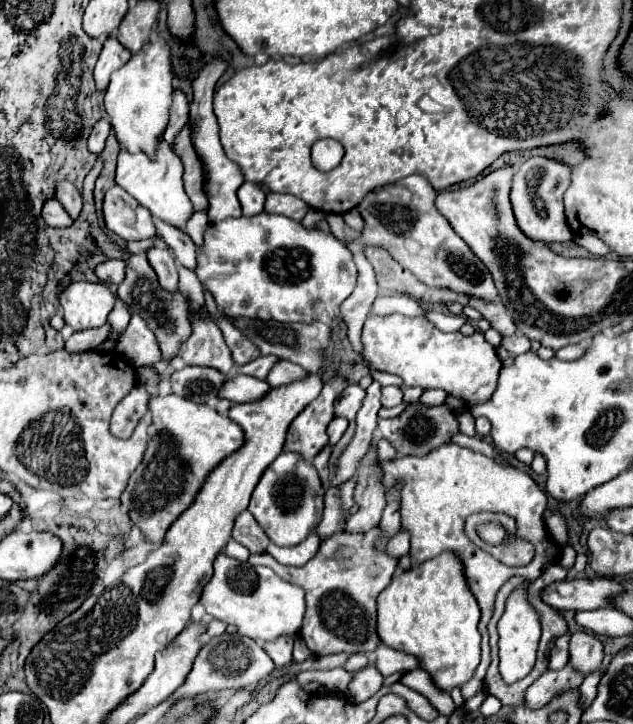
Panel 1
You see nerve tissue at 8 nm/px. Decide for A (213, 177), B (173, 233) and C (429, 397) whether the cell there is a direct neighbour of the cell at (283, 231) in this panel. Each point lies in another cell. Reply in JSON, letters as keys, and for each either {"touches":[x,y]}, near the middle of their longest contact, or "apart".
{"A":{"touches":[226,218]},"B":{"touches":[196,257]},"C":"apart"}

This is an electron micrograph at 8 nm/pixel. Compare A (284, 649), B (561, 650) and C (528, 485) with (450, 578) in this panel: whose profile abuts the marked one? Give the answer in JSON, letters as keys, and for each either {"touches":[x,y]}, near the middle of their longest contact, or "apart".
{"A":"apart","B":"apart","C":{"touches":[473,596]}}

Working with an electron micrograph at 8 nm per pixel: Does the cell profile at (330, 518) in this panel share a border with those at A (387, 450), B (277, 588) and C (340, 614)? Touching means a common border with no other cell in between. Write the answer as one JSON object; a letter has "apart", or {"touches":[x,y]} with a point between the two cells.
{"A":"apart","B":"apart","C":{"touches":[333,534]}}

